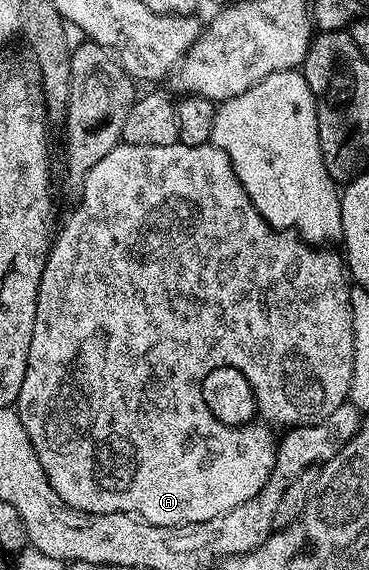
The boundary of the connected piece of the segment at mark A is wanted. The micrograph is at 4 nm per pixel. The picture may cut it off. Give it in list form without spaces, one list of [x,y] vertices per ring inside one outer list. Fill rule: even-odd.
[[[120,142],[114,147],[93,169],[89,169],[89,177],[85,177],[83,195],[74,204],[75,212],[63,223],[63,228],[58,228],[54,236],[51,250],[47,252],[47,263],[43,266],[43,276],[39,286],[39,296],[37,297],[37,317],[33,325],[33,341],[29,341],[29,357],[27,358],[27,368],[25,369],[25,381],[21,381],[21,393],[17,410],[21,425],[25,427],[25,433],[29,435],[29,441],[37,455],[37,461],[41,463],[41,469],[47,474],[49,485],[61,497],[63,503],[68,503],[73,509],[93,513],[94,515],[104,515],[105,513],[121,513],[122,515],[134,515],[136,519],[142,519],[144,523],[161,525],[162,527],[180,527],[186,523],[204,523],[213,521],[213,517],[221,517],[221,513],[229,513],[229,509],[237,509],[237,505],[245,505],[249,497],[253,497],[265,485],[265,481],[271,475],[271,470],[275,464],[275,449],[277,446],[276,436],[271,436],[271,431],[263,423],[247,423],[244,427],[230,427],[227,423],[222,423],[220,416],[209,409],[203,400],[203,386],[206,379],[213,374],[213,369],[235,369],[249,385],[255,394],[255,406],[258,414],[263,414],[271,423],[276,423],[282,429],[293,427],[308,427],[311,423],[320,423],[323,419],[333,413],[343,403],[348,402],[351,393],[351,378],[353,377],[353,313],[351,312],[351,289],[349,282],[349,272],[345,266],[345,259],[342,254],[334,255],[331,249],[320,249],[315,245],[308,245],[302,239],[291,233],[284,233],[279,229],[268,227],[267,223],[251,204],[250,197],[245,193],[241,181],[233,173],[233,165],[221,149],[205,145],[185,145],[184,143],[174,143],[173,145],[133,145],[132,143]]]

